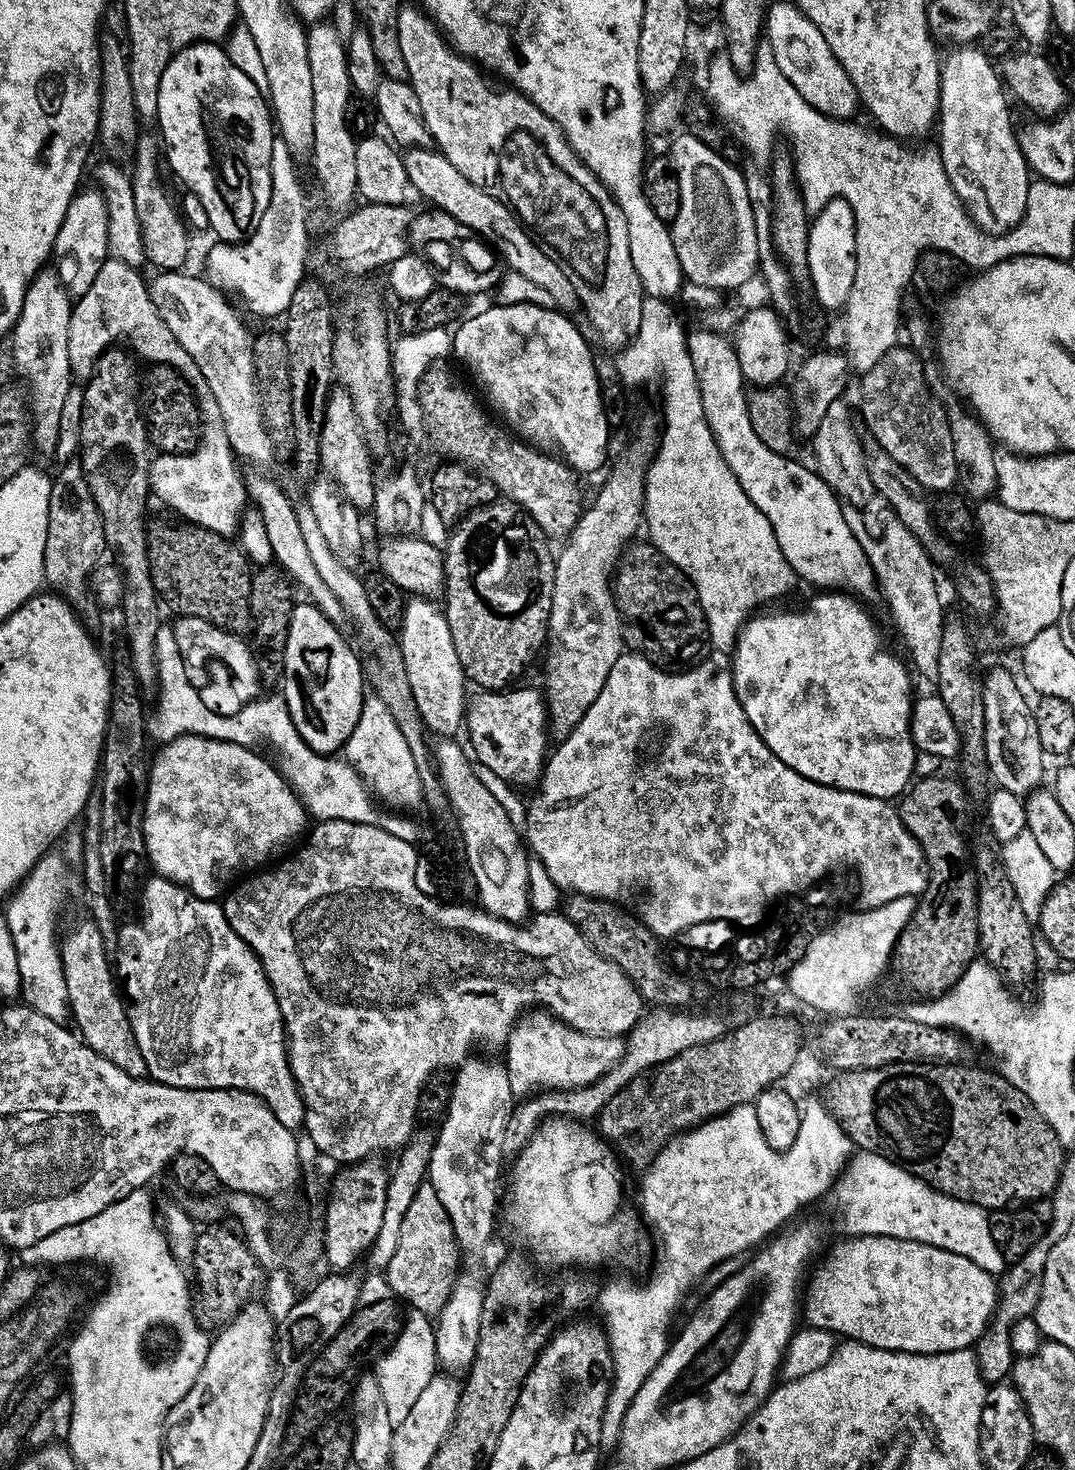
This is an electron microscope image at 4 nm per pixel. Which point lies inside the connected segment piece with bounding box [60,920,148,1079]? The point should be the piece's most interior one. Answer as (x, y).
(95, 1003)

